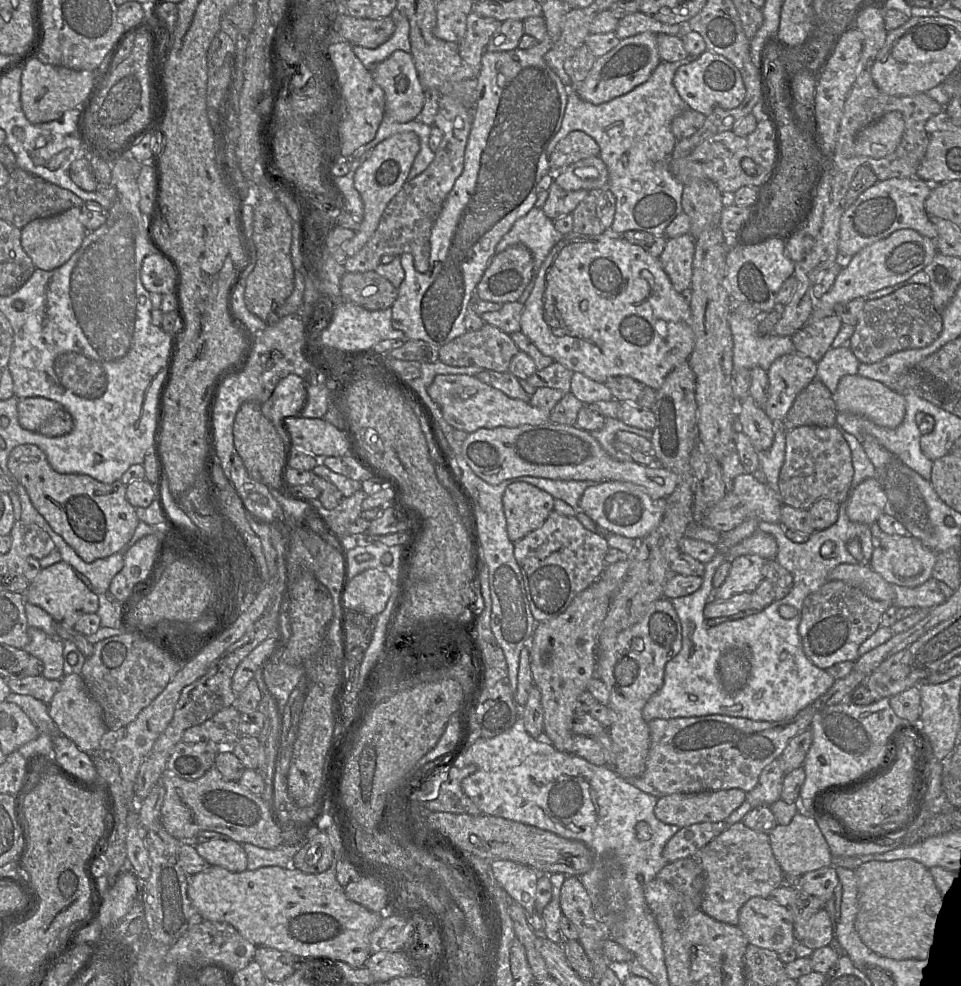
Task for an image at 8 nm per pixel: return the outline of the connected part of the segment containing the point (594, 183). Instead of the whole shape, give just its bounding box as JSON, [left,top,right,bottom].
[552,156,609,192]

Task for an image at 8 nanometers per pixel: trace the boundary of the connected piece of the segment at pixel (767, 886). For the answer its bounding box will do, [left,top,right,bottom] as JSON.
[689,821,784,926]

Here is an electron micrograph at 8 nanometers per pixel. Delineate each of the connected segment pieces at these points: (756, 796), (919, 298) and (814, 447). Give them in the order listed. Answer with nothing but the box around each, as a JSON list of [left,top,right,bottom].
[[745,757,784,808],[848,283,943,363],[779,425,854,508]]

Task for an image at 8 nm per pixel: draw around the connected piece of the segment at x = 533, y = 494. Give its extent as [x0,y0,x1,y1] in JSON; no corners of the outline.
[502,481,554,543]

